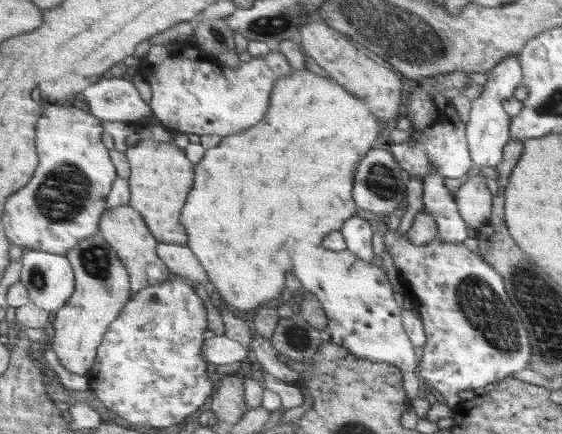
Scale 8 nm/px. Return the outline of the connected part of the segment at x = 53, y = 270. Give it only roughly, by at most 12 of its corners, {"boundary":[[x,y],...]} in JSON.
{"boundary":[[25,250],[20,280],[56,314],[77,293],[67,255]]}

